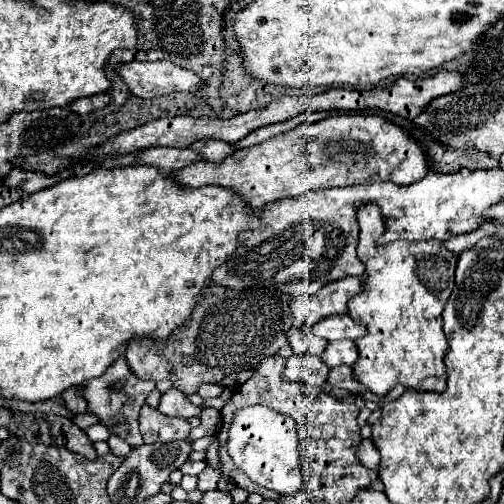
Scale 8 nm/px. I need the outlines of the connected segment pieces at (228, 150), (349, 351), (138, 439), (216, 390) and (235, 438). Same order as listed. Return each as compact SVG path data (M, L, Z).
M203 140L203 142L193 142L191 148L199 150L205 160L211 160L211 162L223 162L229 154L233 154L237 148L231 146L229 142L221 142L221 140Z
M335 340L335 342L327 344L321 358L331 368L341 366L341 364L353 366L357 362L357 358L359 358L359 352L357 352L357 346L355 346L353 340Z
M119 358L115 362L115 366L111 366L111 370L107 370L107 374L103 374L87 384L81 384L81 388L83 388L83 396L89 402L87 410L97 414L99 420L111 428L113 434L123 438L131 448L141 446L144 443L139 431L139 406L143 406L149 392L155 390L155 382L135 378L131 374L125 358Z
M203 384L197 394L207 400L207 398L217 398L217 396L221 396L223 390L225 390L225 386L221 386L221 384Z
M253 404L237 410L229 428L227 452L233 458L233 462L257 486L271 488L283 496L289 496L301 490L303 474L299 468L297 428L295 428L295 420L291 420L289 416L279 414L273 408L267 408L261 404Z

